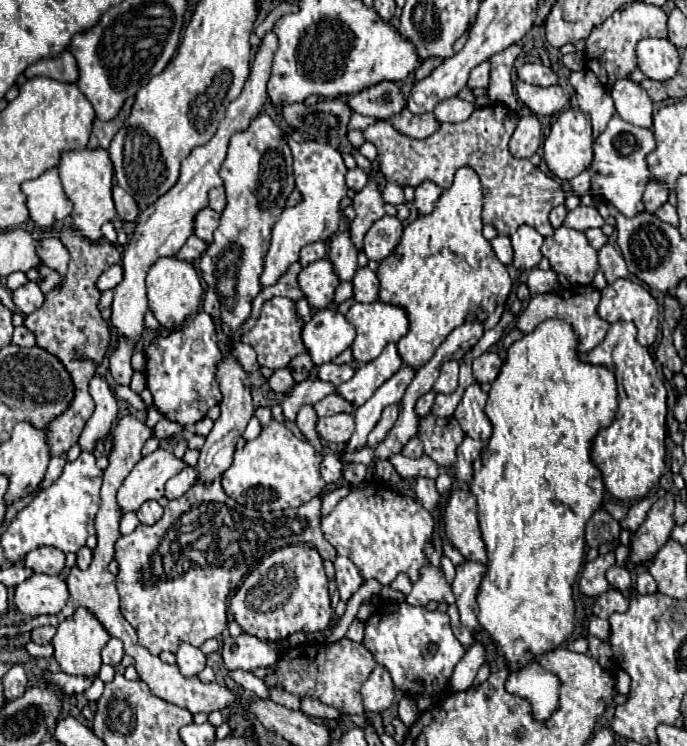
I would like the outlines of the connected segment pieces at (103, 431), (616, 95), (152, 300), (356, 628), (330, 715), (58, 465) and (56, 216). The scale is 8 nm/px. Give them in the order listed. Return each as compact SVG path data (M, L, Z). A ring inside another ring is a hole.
M95 375L91 379L89 393L95 401L95 413L91 415L91 419L87 421L87 425L79 437L79 447L81 447L81 451L93 453L95 445L109 435L109 431L117 419L117 401L115 401L115 395L113 395L109 383L101 375Z
M619 79L611 89L611 97L623 121L637 127L647 127L647 129L653 125L653 119L651 119L653 103L647 91L639 87L639 83L629 79Z
M175 257L159 259L147 273L147 299L149 309L155 315L155 319L161 323L163 329L175 331L181 323L185 323L199 307L203 295L201 279L195 271L195 267L187 261L179 261Z
M356 618L349 626L345 637L351 639L352 641L362 642L364 638L364 629L365 623Z
M301 699L301 711L317 719L339 719L339 711L335 707L319 703L317 699Z
M59 455L59 457L53 457L51 461L49 461L49 467L47 467L47 473L45 473L45 477L43 477L43 481L37 485L37 489L39 491L43 491L43 489L47 489L47 487L51 487L51 483L55 483L55 479L61 475L61 471L63 471L63 465L65 465L65 455Z
M57 167L45 171L41 177L25 181L21 185L21 191L25 193L29 219L39 229L49 229L55 221L63 221L71 215L71 201L63 193L63 185L57 173Z

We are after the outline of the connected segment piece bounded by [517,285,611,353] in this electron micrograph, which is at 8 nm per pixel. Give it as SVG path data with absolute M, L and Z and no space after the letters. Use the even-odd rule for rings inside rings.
M575 285L575 287L569 287L565 289L565 295L557 295L557 293L545 293L545 295L535 295L529 305L523 309L523 313L519 315L517 319L517 329L521 329L523 333L527 331L533 331L543 319L563 319L567 323L571 323L577 331L577 337L579 337L579 351L581 353L589 353L591 349L595 349L607 335L609 331L609 323L603 321L599 315L597 315L597 305L599 305L599 291L591 285Z

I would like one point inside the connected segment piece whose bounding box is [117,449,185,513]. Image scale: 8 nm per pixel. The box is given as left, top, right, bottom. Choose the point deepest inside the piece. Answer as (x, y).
(146, 481)

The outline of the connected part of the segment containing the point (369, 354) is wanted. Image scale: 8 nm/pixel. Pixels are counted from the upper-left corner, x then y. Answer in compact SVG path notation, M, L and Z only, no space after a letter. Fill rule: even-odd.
M375 301L375 303L355 303L349 311L347 311L347 321L355 327L357 337L351 345L353 351L353 359L359 363L369 363L375 357L379 357L379 353L383 351L383 347L387 343L397 343L407 331L409 331L409 319L407 313L401 307L383 303L383 301Z

